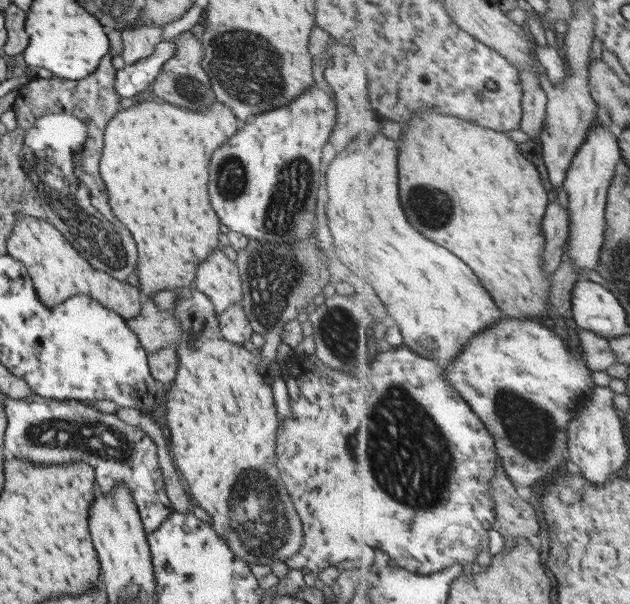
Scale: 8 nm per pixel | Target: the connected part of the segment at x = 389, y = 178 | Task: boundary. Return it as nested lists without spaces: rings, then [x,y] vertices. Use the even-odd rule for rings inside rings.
[[[393,130],[390,131],[384,131],[384,134],[382,132],[376,134],[378,138],[374,138],[374,142],[350,142],[350,146],[346,144],[344,150],[342,150],[342,154],[336,154],[334,156],[334,160],[328,164],[328,168],[326,168],[326,192],[328,192],[328,210],[326,210],[326,218],[328,218],[328,230],[330,230],[330,234],[332,234],[332,240],[334,240],[334,252],[336,252],[336,256],[338,256],[338,260],[342,262],[342,264],[346,264],[354,274],[357,276],[360,276],[360,278],[370,278],[370,282],[374,282],[372,286],[367,286],[367,289],[371,291],[375,301],[376,305],[378,307],[378,310],[380,311],[382,315],[382,319],[385,321],[390,321],[392,323],[395,323],[398,327],[400,327],[400,330],[403,334],[404,343],[410,347],[415,353],[418,353],[419,355],[422,355],[424,358],[433,359],[434,361],[439,361],[445,365],[449,364],[450,362],[454,362],[462,352],[464,352],[464,348],[466,348],[466,344],[470,342],[470,338],[474,338],[476,334],[480,334],[480,332],[484,332],[484,330],[488,330],[488,328],[492,328],[492,326],[496,326],[504,316],[502,316],[502,312],[500,312],[500,308],[494,304],[494,300],[492,300],[492,296],[490,296],[490,292],[482,286],[482,282],[480,282],[480,278],[472,272],[472,268],[470,266],[466,266],[456,254],[452,254],[450,250],[446,250],[444,246],[438,246],[436,242],[432,242],[432,240],[428,240],[426,236],[422,236],[410,222],[408,222],[408,218],[406,218],[406,214],[404,214],[404,208],[402,208],[402,204],[400,204],[400,192],[398,192],[398,156],[400,156],[400,144],[396,142],[396,140],[390,140],[390,138],[386,138],[386,132],[392,132],[392,136],[394,136]]]

